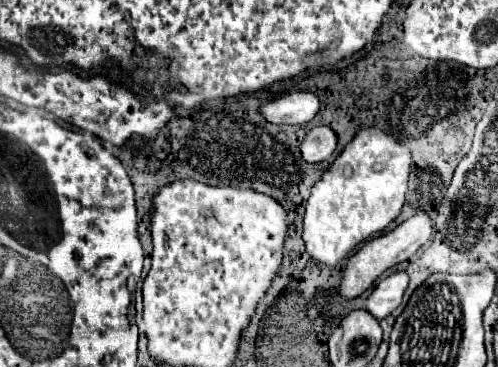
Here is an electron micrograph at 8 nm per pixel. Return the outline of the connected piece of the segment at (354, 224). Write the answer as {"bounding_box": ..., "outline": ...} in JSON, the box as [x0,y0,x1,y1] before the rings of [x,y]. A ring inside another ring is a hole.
{"bounding_box":[303,128,409,268],"outline":[[[365,128],[357,132],[353,142],[345,146],[325,176],[311,188],[303,226],[307,254],[315,262],[333,268],[357,244],[387,228],[387,224],[401,214],[409,168],[409,150],[393,136],[377,128]],[[345,166],[351,166],[351,176],[345,176]]]}

